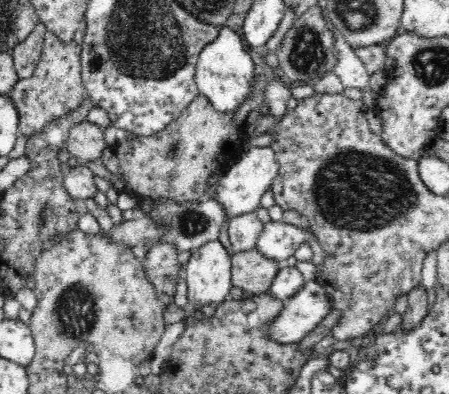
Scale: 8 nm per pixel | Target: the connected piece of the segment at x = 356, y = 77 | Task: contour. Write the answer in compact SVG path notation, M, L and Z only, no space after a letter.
M332 27L332 32L334 32L334 36L336 37L336 48L338 48L338 54L340 55L340 59L338 59L337 65L332 69L332 71L338 76L344 88L362 88L364 91L370 89L369 88L369 77L366 72L364 63L357 57L356 52L344 41L344 38Z

